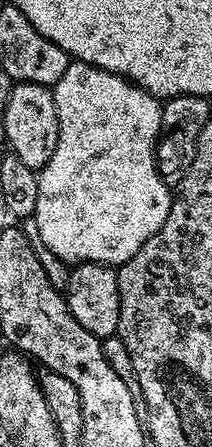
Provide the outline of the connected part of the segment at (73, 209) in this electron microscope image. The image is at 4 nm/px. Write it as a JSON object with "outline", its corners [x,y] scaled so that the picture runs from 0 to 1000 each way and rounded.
{"outline":[[[377,134],[321,141],[307,166],[288,166],[278,181],[250,192],[259,210],[259,235],[269,237],[269,273],[278,275],[278,298],[269,300],[269,336],[250,336],[250,353],[208,376],[179,378],[184,414],[175,416],[175,470],[156,485],[165,510],[184,517],[179,544],[226,555],[278,582],[321,582],[321,593],[358,591],[500,591],[509,595],[557,595],[608,586],[741,515],[759,515],[759,497],[797,479],[797,461],[816,436],[811,423],[788,423],[774,396],[759,391],[741,365],[741,315],[759,304],[769,284],[769,246],[755,226],[736,217],[708,215],[684,199],[656,197],[594,179],[580,170],[557,170],[528,161],[500,161],[472,152],[443,152],[434,143],[406,143]]]}

